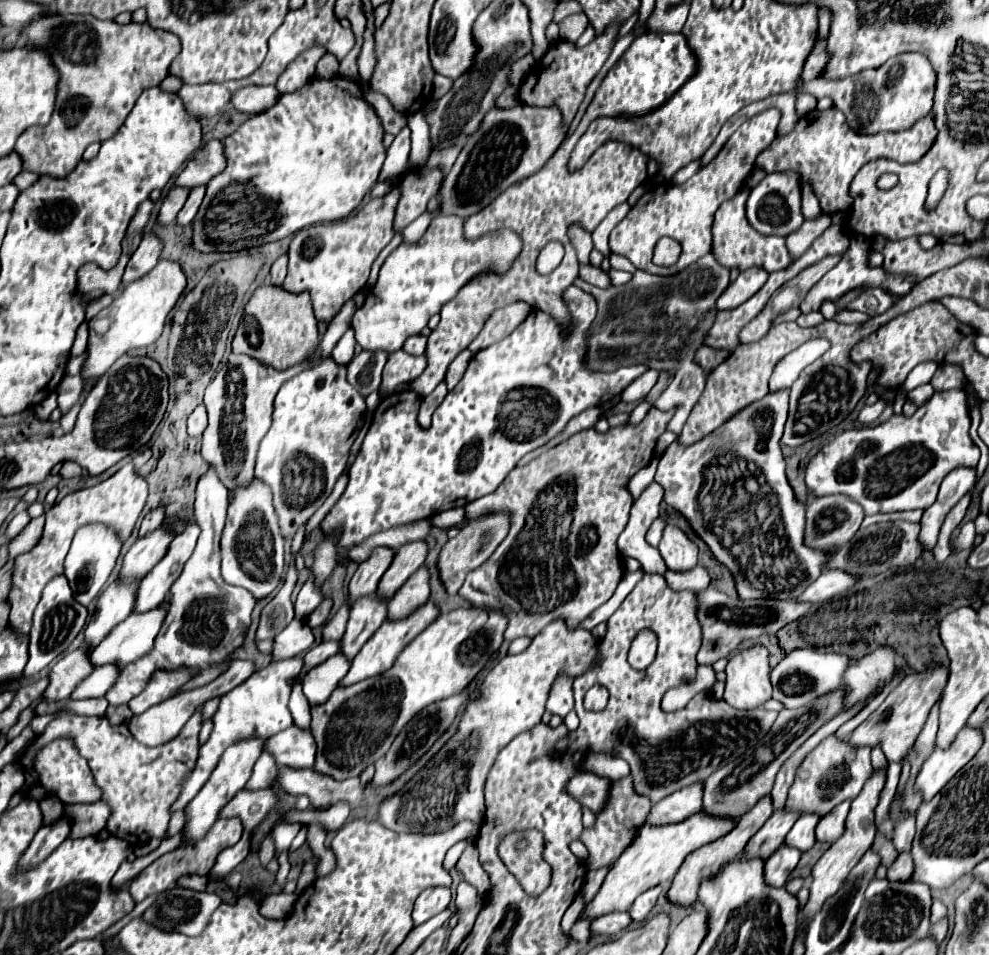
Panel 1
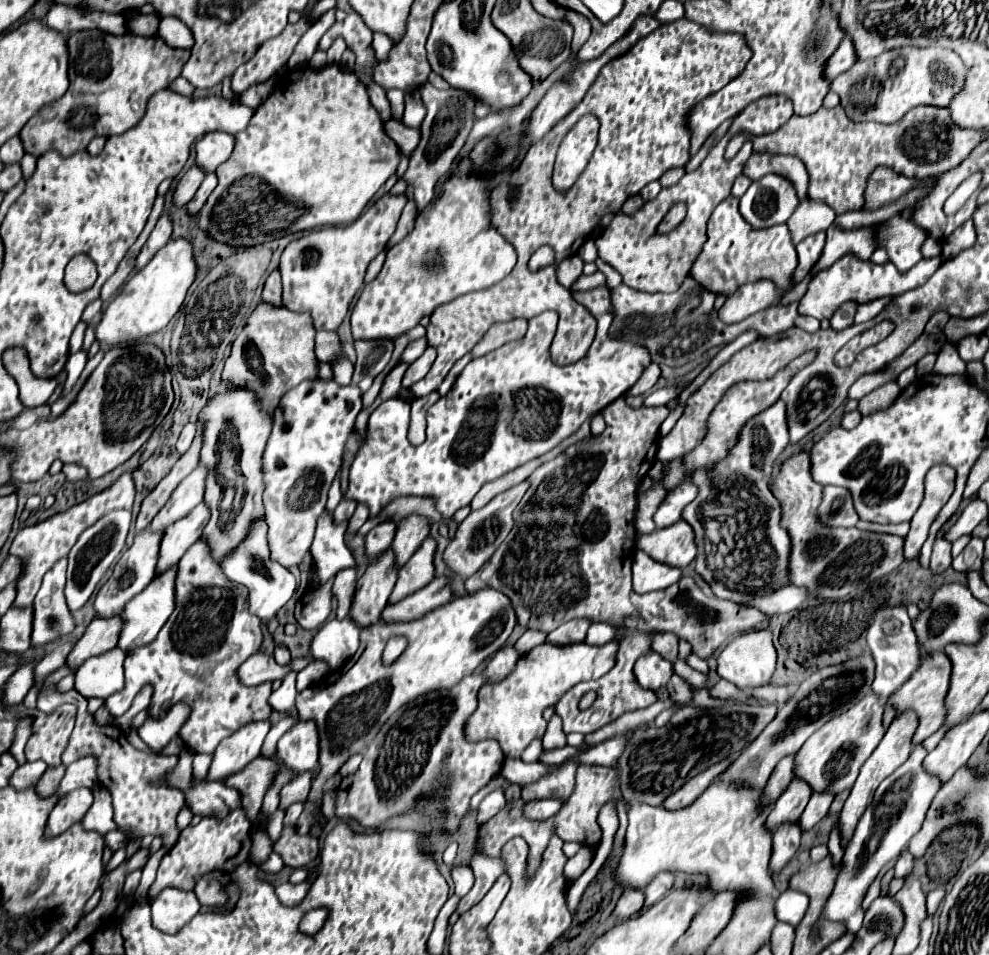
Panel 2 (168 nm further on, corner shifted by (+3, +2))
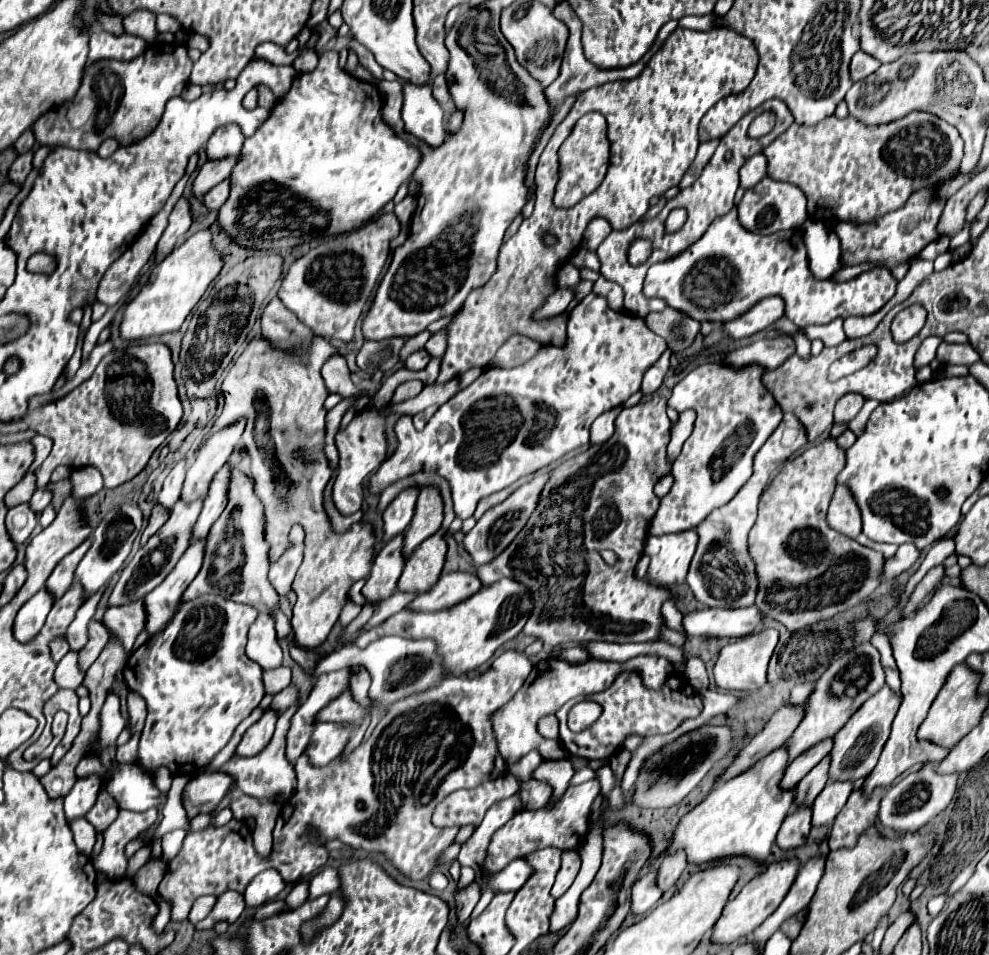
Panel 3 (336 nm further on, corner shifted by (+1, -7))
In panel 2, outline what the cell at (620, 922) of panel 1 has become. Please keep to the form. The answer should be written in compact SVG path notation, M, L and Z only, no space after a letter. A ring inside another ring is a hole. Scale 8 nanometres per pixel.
M627 887L621 895L621 899L617 901L617 907L613 911L613 915L621 917L621 919L629 919L631 915L639 913L645 901L645 891L643 889L635 889L635 887Z

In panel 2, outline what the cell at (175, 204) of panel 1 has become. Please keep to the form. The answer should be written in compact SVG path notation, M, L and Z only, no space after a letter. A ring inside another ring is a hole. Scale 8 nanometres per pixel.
M193 165L189 171L185 171L185 175L179 179L179 185L177 185L175 197L173 197L177 207L183 207L191 201L191 197L195 195L199 185L203 183L203 177L205 177L205 171L199 169L197 165Z

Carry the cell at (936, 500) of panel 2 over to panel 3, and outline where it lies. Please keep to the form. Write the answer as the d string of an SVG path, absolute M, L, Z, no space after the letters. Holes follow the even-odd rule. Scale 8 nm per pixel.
M913 542L901 544L899 550L895 552L895 556L891 556L885 562L885 570L883 570L883 578L893 580L895 576L899 576L901 572L907 572L919 558L921 552L917 552L917 546L913 546Z

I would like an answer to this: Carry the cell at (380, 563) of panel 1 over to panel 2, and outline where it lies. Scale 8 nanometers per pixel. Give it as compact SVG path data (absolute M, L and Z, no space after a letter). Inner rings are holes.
M383 521L367 533L365 547L367 547L369 559L375 559L377 555L381 555L385 549L391 547L391 541L395 537L395 529L397 529L395 521Z

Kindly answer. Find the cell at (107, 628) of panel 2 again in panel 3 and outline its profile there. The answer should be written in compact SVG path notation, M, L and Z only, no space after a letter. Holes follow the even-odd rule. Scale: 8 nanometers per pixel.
M143 600L109 608L103 616L103 626L109 630L111 638L117 638L117 642L123 644L124 650L130 656L139 632L145 630Z

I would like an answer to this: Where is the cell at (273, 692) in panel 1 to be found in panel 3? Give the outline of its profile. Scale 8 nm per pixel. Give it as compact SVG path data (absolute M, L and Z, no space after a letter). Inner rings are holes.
M227 598L185 602L161 634L145 642L129 656L123 670L125 684L129 690L135 690L145 698L149 710L137 752L137 762L143 770L153 772L157 766L165 764L171 774L193 774L197 768L211 762L211 758L231 740L239 722L259 706L265 695L261 684L263 670L245 654L247 628L255 618L257 610L253 610L253 606Z

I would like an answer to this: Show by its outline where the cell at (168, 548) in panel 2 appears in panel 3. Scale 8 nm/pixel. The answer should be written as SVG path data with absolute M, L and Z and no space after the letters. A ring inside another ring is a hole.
M223 466L215 474L215 478L211 482L211 488L209 488L209 494L203 500L203 510L201 510L201 514L199 514L199 518L197 518L195 526L193 526L193 538L191 538L191 542L203 540L209 534L213 522L223 512L225 500L227 500L227 482L229 482L229 470L227 470L227 466Z

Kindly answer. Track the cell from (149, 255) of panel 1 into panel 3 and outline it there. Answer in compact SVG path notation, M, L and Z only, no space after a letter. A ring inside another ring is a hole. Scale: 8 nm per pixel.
M181 198L181 200L175 204L175 208L173 208L173 212L171 212L171 216L169 216L169 224L167 224L165 232L161 234L161 240L159 240L157 248L155 248L155 258L153 258L153 264L151 264L151 266L159 264L159 262L175 248L177 240L187 232L189 224L191 224L189 202L187 202L185 198Z

